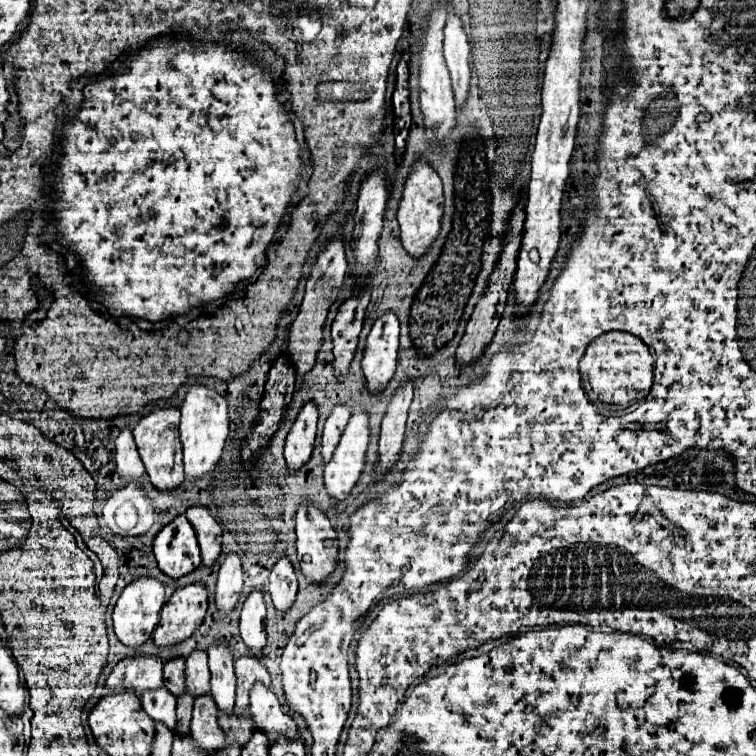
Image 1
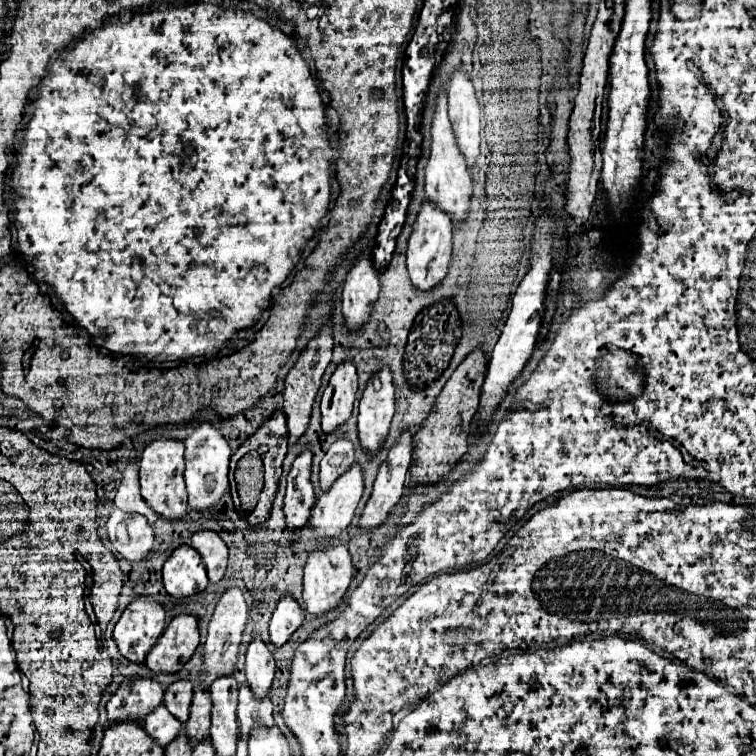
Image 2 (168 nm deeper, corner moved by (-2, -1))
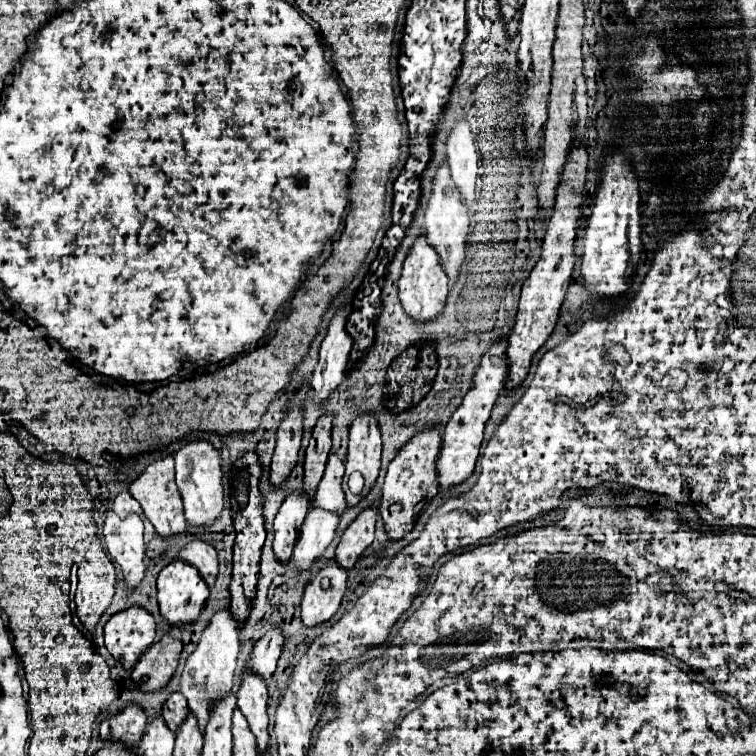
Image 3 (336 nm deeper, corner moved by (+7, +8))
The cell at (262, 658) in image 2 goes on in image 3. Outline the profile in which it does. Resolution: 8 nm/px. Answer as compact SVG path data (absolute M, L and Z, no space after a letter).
M245 670L241 676L241 690L237 696L237 708L243 712L243 716L249 722L251 732L257 738L257 752L265 752L267 740L269 740L267 700L269 700L269 696L267 696L265 680L251 674L249 670Z

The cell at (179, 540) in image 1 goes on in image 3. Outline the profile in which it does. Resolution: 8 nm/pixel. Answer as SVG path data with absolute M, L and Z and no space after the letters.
M175 560L167 568L161 570L161 574L157 578L157 592L159 592L157 594L159 612L165 618L167 626L171 626L171 628L183 628L183 626L195 624L209 598L209 588L207 588L205 580L201 580L201 574L197 572L197 568L181 562L181 560Z

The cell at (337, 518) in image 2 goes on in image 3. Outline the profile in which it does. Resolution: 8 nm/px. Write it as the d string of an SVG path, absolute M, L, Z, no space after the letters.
M311 508L303 528L301 528L301 536L299 542L295 546L293 552L293 562L297 572L309 570L311 564L321 558L321 554L325 552L325 548L333 542L335 538L335 530L339 524L339 516L333 512L327 512L323 508Z

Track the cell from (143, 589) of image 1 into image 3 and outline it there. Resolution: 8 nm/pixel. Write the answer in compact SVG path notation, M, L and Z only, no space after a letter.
M139 606L111 616L105 624L105 648L125 670L137 664L139 656L155 642L155 636L153 616Z

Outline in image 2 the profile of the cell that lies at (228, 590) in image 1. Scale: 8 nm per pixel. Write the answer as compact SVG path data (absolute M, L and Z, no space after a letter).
M238 587L226 589L218 601L212 621L208 625L208 637L204 643L204 667L202 667L202 679L200 679L202 689L208 689L216 677L230 675L234 671L236 653L238 653L238 645L242 641L242 631L244 631L246 619L248 619L248 605L246 605L242 589L238 589Z

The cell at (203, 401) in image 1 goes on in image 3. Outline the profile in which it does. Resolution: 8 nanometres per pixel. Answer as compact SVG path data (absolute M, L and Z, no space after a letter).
M205 440L189 442L181 446L175 454L175 472L177 472L177 486L183 498L185 518L191 526L211 526L225 506L223 502L223 470L219 452Z

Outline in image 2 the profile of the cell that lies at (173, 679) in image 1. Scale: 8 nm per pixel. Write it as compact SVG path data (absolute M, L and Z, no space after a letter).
M180 679L180 681L170 683L164 693L164 705L182 723L188 719L188 707L192 701L192 693L194 693L194 683L190 679Z

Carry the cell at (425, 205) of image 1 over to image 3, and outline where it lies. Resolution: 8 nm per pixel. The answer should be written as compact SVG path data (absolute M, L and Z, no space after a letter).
M419 236L415 246L411 248L405 264L403 264L403 274L399 280L399 298L403 304L403 310L407 316L411 316L415 322L429 322L435 320L443 308L445 308L445 298L447 298L447 276L441 268L437 252L427 246L427 238Z

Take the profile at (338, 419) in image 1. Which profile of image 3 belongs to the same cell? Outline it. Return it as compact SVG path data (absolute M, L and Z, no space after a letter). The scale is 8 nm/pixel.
M331 454L327 460L325 476L317 486L317 494L315 494L315 504L319 508L325 508L327 512L337 512L337 516L343 516L343 512L347 510L345 494L341 490L343 472L345 472L345 464L335 454Z

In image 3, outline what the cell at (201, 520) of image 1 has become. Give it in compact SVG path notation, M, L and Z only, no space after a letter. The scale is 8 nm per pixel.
M193 540L179 552L179 560L195 566L199 570L201 578L207 582L207 586L215 584L219 564L217 564L217 552L211 544L205 544L201 540Z

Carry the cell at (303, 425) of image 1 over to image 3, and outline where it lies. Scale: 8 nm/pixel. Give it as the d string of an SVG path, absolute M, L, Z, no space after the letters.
M293 492L287 496L283 506L275 516L275 540L273 552L277 560L289 564L293 554L293 544L297 542L297 532L301 532L301 520L309 510L309 498L303 492Z

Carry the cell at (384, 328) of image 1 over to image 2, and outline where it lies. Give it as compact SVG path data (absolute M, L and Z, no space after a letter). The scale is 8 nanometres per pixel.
M382 367L366 385L358 411L358 435L362 449L376 453L394 415L394 383L390 367Z

